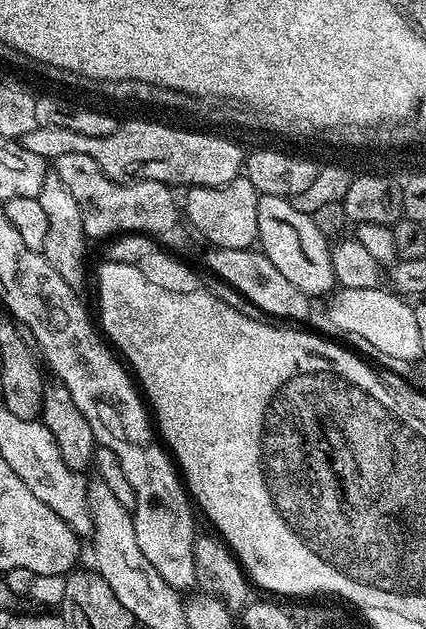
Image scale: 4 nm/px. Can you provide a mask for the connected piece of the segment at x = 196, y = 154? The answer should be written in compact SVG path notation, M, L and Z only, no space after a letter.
M128 119L117 124L114 135L95 137L94 135L78 135L78 131L66 131L66 127L42 127L39 125L30 135L22 138L26 151L34 151L34 155L45 159L55 159L58 155L70 155L78 151L78 155L90 155L102 171L115 181L157 181L169 187L184 185L225 185L241 176L246 160L245 150L240 150L228 137L219 137L216 133L195 133L192 129L175 129L172 125L163 125L152 119Z

